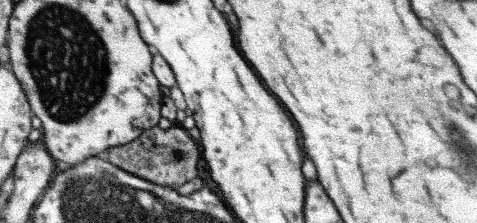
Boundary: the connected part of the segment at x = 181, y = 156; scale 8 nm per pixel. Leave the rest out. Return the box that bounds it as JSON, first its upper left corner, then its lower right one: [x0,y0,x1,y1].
[107,124,200,188]

